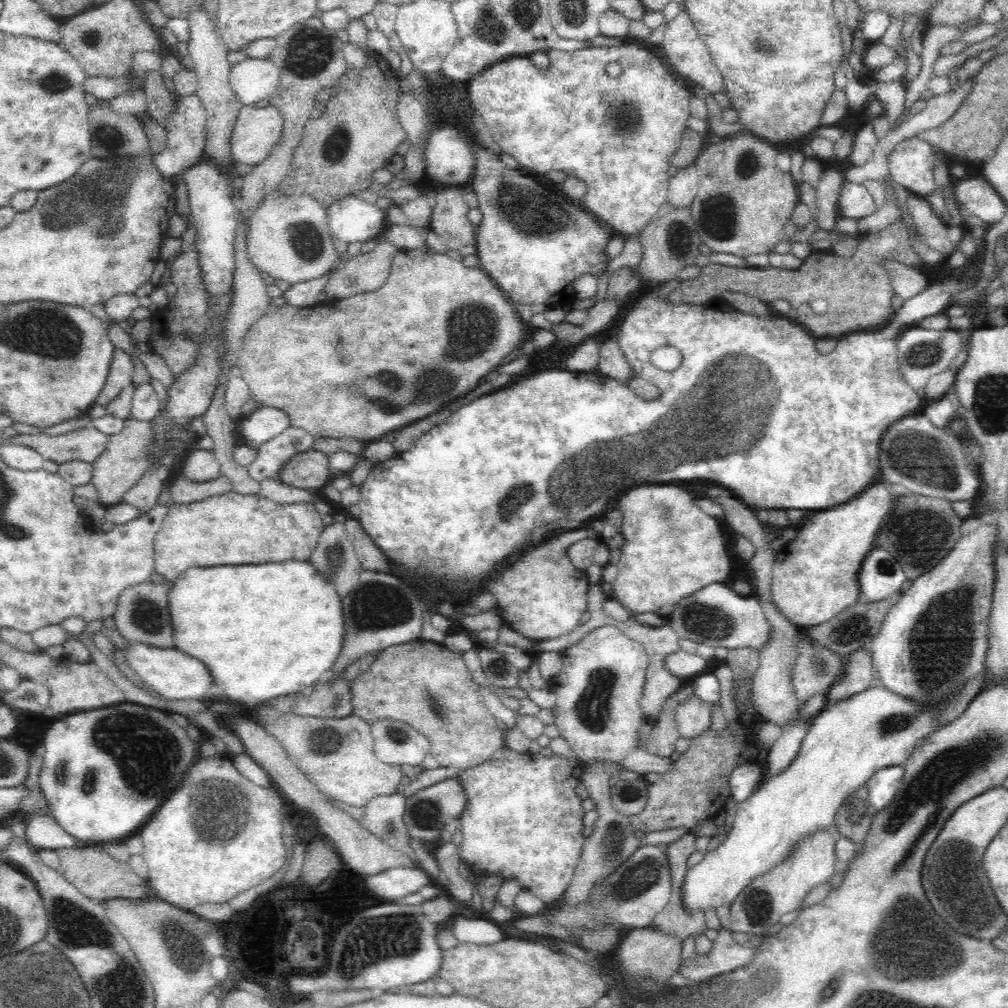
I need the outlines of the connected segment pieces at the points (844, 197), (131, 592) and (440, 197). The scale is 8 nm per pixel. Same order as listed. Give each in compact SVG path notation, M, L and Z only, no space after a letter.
M844 181L837 202L841 217L864 218L876 212L873 196L867 184Z
M151 581L132 584L122 590L114 611L114 624L128 642L140 642L156 648L174 647L174 631L168 606L169 587Z
M447 186L437 191L437 203L431 214L430 230L436 233L448 249L456 250L462 257L469 254L476 255L475 245L475 226L467 219L467 214L470 208L464 201L464 194L469 186L450 187Z

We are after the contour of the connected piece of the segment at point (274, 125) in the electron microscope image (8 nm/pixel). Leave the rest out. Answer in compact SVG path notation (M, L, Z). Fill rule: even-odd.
M243 105L238 111L233 131L230 139L230 152L235 162L242 162L255 167L260 162L268 158L272 148L277 146L280 136L282 136L282 126L284 117L282 111L278 111L274 105L266 107L254 107L254 105Z

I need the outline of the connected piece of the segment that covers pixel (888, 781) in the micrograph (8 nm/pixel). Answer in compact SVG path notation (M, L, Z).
M902 765L884 767L877 770L869 779L866 787L870 804L880 811L892 802L904 776Z

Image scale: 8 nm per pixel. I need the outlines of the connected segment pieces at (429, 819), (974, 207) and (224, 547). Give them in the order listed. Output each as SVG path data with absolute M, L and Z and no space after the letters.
M447 778L416 791L410 798L406 798L403 821L409 830L409 834L414 838L419 838L422 842L425 839L439 839L439 833L445 828L445 824L450 821L457 821L458 817L466 808L467 798L465 790L458 778Z
M984 177L961 180L954 184L952 195L984 223L998 222L1006 214L1007 204Z
M231 491L219 496L212 496L190 504L172 504L166 512L164 522L155 534L154 571L167 581L175 581L187 569L219 565L240 564L280 564L288 559L308 562L320 533L325 527L322 516L314 503L280 504L265 498L261 493L242 495Z

